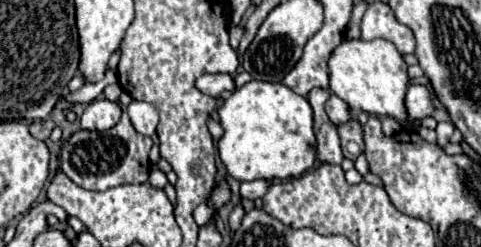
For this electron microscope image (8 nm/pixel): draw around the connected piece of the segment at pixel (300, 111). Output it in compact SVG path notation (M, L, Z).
M250 81L224 101L218 115L224 127L218 153L234 179L294 179L314 167L316 133L312 107L306 97L296 95L282 83Z

